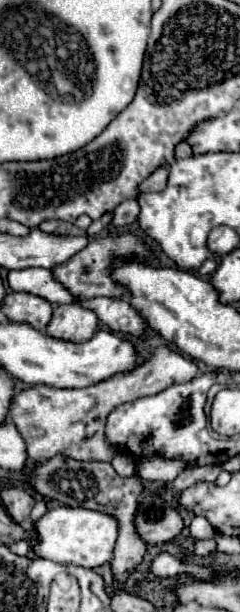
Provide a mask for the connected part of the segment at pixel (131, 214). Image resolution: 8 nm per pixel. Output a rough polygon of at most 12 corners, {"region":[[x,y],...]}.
{"region":[[137,201],[113,209],[111,225],[131,225],[139,215]]}

